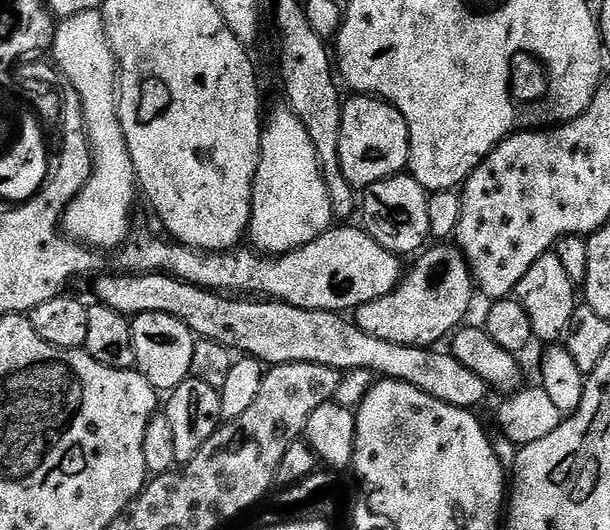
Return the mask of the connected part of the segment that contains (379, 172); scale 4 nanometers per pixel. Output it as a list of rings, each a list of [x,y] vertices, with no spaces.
[[[356,94],[353,100],[342,104],[342,130],[338,138],[338,158],[346,182],[357,190],[363,190],[374,182],[382,182],[391,176],[401,175],[408,167],[408,127],[402,114],[384,100],[375,96]]]

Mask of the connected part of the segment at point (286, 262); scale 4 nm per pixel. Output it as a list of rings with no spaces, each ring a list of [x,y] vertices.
[[[333,226],[318,238],[314,238],[314,242],[295,248],[292,252],[283,252],[280,256],[261,254],[248,246],[237,246],[231,252],[198,252],[184,244],[169,242],[167,239],[159,240],[148,232],[140,232],[137,236],[135,233],[119,249],[121,264],[119,267],[125,272],[164,272],[199,288],[211,288],[212,291],[221,294],[255,294],[260,298],[278,300],[281,304],[298,306],[306,310],[344,314],[347,313],[347,308],[355,310],[366,302],[374,302],[390,294],[400,285],[402,279],[401,257],[397,253],[386,251],[378,241],[364,231],[363,227],[348,227],[352,226]]]

